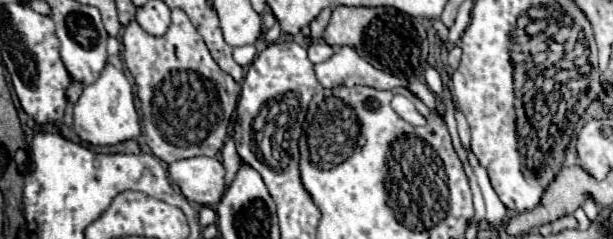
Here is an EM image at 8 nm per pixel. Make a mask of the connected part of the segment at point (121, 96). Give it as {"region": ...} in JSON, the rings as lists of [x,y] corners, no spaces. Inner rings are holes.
{"region":[[[107,65],[93,85],[83,87],[83,95],[79,97],[75,105],[75,117],[73,117],[73,129],[75,133],[89,145],[119,145],[127,139],[137,139],[141,135],[139,115],[135,111],[133,103],[133,89],[123,71],[115,69],[113,65]]]}

